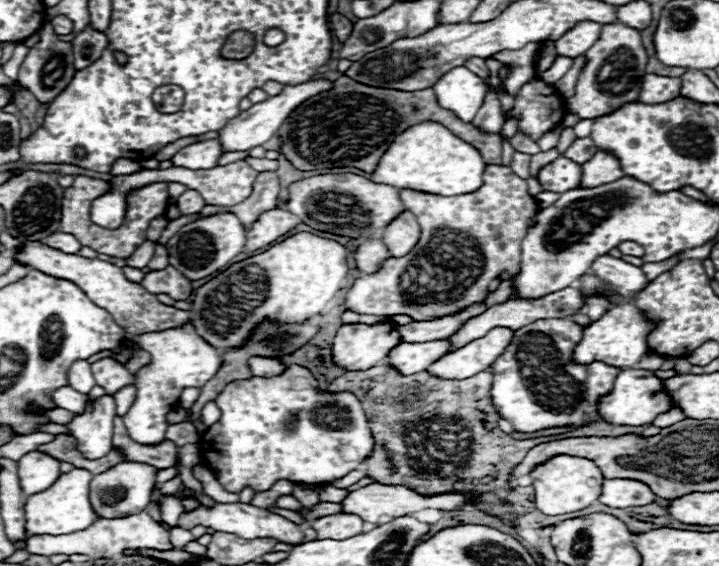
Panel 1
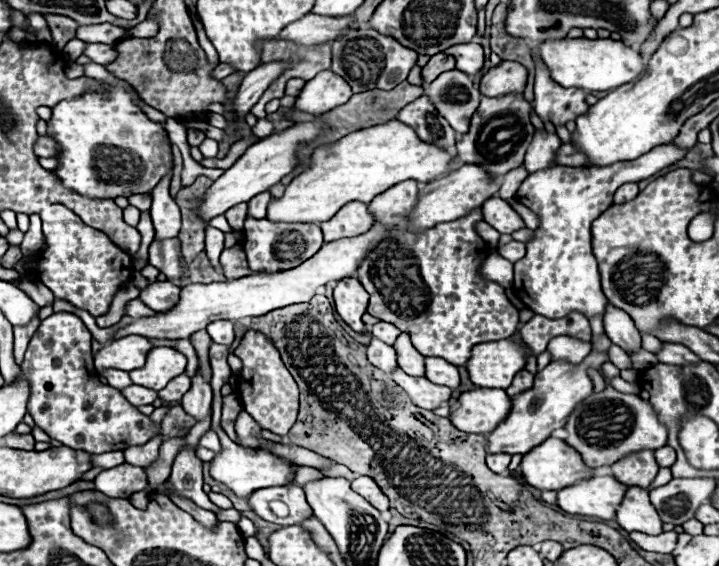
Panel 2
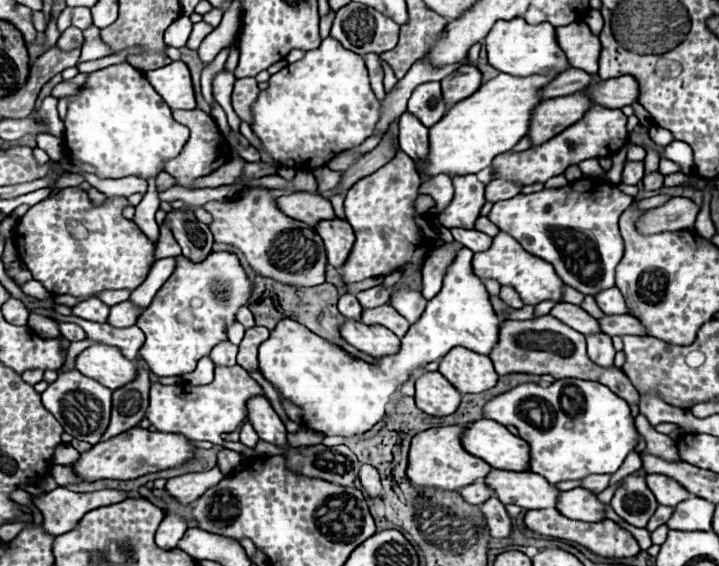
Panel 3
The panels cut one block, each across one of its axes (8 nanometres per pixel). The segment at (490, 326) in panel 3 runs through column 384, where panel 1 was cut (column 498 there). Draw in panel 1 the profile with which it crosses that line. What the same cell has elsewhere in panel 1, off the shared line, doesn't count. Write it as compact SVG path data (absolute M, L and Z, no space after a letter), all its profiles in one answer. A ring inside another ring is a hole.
M556 318L556 320L544 320L528 324L514 332L508 348L496 362L492 364L492 400L498 408L498 414L512 422L512 426L520 432L536 432L542 428L556 428L556 426L582 426L588 422L598 420L596 414L596 400L608 390L612 390L616 370L614 366L604 366L602 362L592 362L592 366L572 366L570 354L572 348L582 340L582 326L568 320L568 318Z

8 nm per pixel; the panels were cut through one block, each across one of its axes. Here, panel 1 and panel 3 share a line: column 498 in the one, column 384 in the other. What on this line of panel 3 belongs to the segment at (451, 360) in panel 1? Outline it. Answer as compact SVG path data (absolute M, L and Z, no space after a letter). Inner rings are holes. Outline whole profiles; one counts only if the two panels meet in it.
M344 322L338 328L340 336L360 352L366 352L374 358L396 354L400 348L400 338L384 330L384 326L364 326L362 322Z

